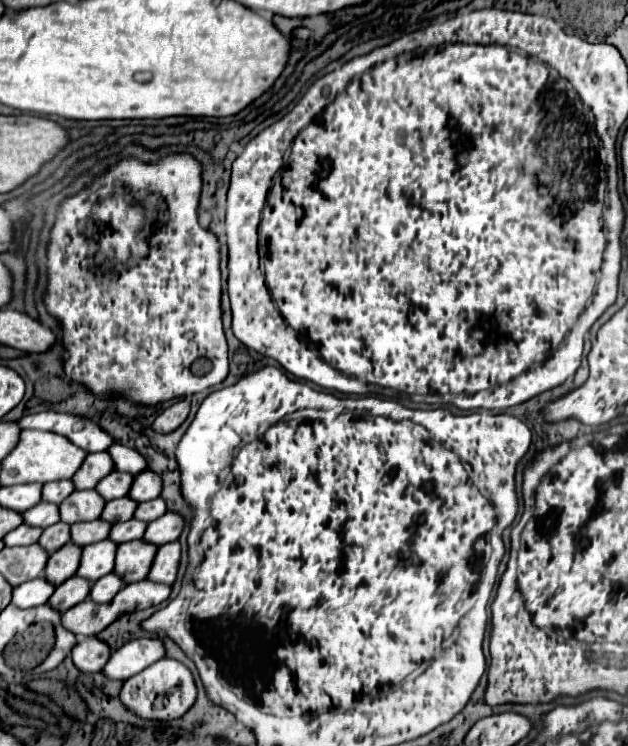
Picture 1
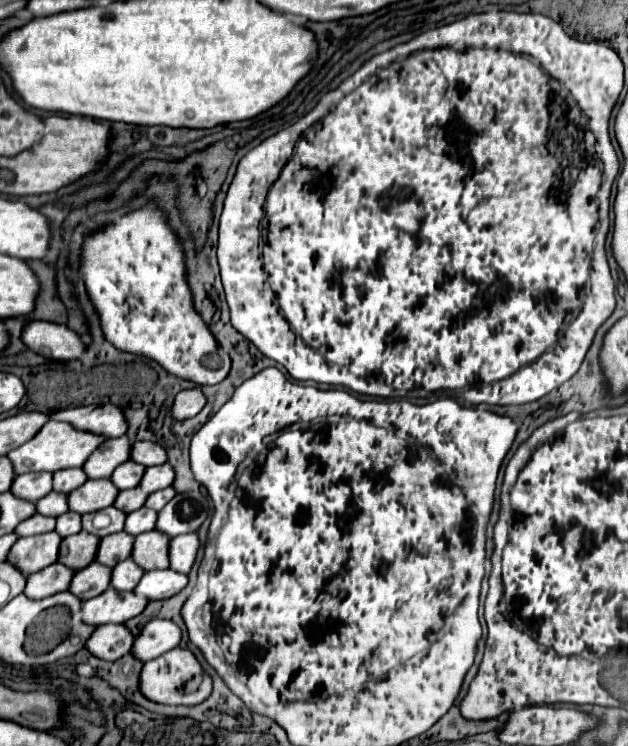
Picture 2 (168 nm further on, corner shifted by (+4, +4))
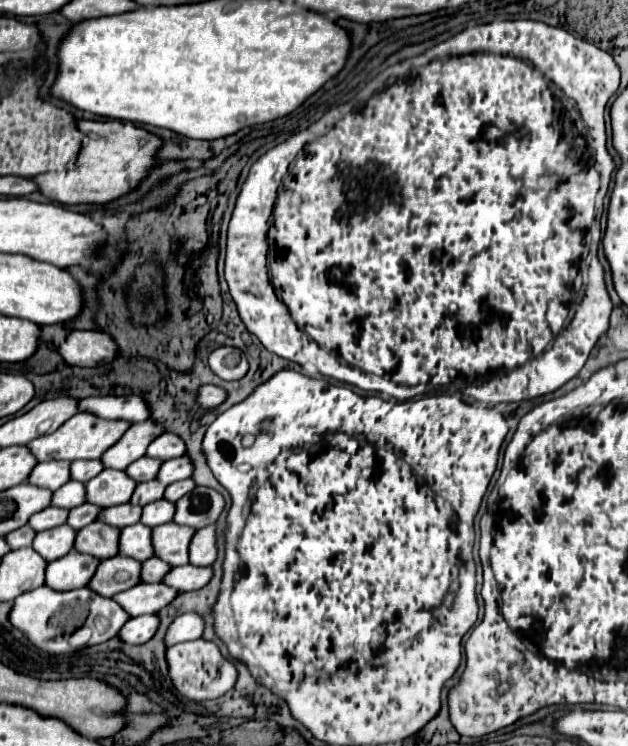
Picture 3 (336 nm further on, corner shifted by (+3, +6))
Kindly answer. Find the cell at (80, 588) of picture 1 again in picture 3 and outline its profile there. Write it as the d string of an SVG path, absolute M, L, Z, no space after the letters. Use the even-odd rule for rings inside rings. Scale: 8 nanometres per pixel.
M122 554L102 560L94 578L90 580L90 588L96 594L108 596L108 598L136 584L140 584L140 562Z

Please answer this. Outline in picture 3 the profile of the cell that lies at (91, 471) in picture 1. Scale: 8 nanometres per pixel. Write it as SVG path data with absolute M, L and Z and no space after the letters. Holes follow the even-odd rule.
M152 418L132 424L128 434L124 434L112 448L108 448L108 452L104 452L102 456L104 466L114 468L114 470L126 470L128 464L132 464L134 460L146 454L146 448L150 446L150 442L156 440L158 434L162 432L166 430L162 426L156 426Z

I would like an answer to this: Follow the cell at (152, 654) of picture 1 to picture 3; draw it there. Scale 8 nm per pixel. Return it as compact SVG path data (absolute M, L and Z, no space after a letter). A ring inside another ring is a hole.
M188 612L178 616L168 632L166 632L166 646L174 646L180 642L188 642L188 640L198 640L204 634L204 618L198 612Z

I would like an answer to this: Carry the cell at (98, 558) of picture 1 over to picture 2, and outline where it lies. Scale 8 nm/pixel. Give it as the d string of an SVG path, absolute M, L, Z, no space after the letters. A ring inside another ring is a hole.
M117 532L111 536L101 538L97 554L95 554L95 562L113 568L115 564L119 564L121 560L127 560L131 554L131 546L133 546L133 536L127 532Z

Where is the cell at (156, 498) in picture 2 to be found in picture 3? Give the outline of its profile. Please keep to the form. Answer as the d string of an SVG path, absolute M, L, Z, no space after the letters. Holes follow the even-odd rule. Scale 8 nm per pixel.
M188 478L188 480L180 480L180 482L174 482L174 484L170 484L170 486L166 488L164 498L170 500L170 502L176 502L176 500L180 500L184 494L192 492L194 488L196 488L196 482L194 482L192 478Z

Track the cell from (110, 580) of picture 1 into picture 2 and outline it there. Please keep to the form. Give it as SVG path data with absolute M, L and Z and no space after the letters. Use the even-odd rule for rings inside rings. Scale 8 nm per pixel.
M127 558L127 560L119 562L119 564L113 568L113 572L111 572L111 584L109 584L109 586L115 588L115 590L119 590L119 592L133 590L141 576L143 576L143 570L141 570L135 562L131 564L131 560Z

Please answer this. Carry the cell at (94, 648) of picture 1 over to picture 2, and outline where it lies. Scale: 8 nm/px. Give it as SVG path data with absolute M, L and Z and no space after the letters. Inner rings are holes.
M103 624L85 640L85 648L101 660L113 662L131 650L133 634L123 624Z

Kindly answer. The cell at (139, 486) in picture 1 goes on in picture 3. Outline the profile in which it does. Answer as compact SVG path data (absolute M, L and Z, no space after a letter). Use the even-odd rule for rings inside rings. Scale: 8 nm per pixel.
M180 456L180 458L172 458L166 460L158 472L158 480L172 484L178 480L186 480L192 476L192 460L188 456Z

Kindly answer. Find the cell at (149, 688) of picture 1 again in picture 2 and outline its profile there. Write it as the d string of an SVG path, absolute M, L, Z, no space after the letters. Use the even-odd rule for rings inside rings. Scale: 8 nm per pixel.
M175 648L167 654L149 660L143 664L139 674L139 692L157 704L169 704L169 706L195 706L201 704L211 694L211 678L203 674L197 658L185 650Z

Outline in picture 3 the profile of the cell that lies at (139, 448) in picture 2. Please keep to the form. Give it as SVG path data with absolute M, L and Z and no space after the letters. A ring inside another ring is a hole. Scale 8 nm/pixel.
M162 434L160 438L156 438L148 450L146 450L146 456L152 456L152 458L160 458L160 460L170 460L170 458L178 458L178 456L184 456L184 440L176 434Z

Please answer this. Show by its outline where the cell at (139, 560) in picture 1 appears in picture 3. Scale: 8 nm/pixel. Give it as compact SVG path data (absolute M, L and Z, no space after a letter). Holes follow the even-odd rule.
M176 522L156 526L154 534L152 534L152 544L154 544L156 556L172 566L188 564L188 546L190 546L194 532L196 532L196 528L180 526Z

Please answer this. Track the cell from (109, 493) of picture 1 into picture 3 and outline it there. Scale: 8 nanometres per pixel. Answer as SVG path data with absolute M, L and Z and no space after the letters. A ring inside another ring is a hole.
M142 456L140 460L132 462L132 464L126 468L126 472L128 472L128 476L134 478L136 482L148 482L148 480L156 478L160 466L162 466L162 460Z

